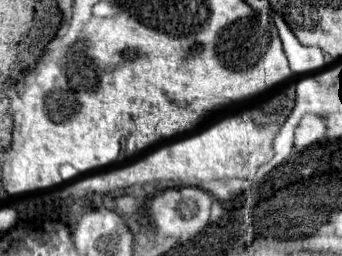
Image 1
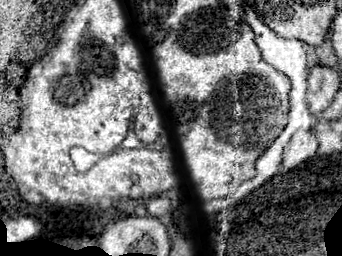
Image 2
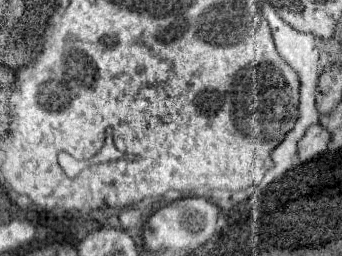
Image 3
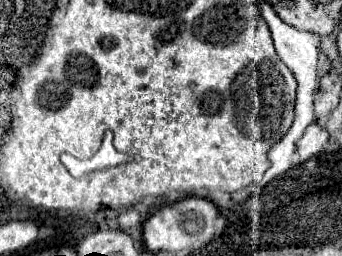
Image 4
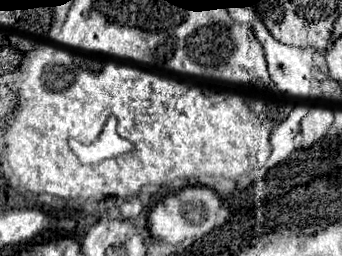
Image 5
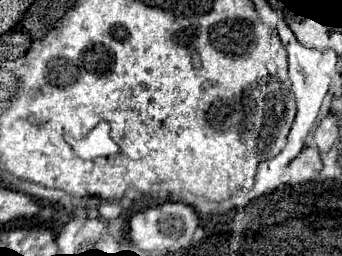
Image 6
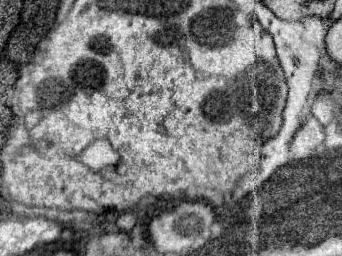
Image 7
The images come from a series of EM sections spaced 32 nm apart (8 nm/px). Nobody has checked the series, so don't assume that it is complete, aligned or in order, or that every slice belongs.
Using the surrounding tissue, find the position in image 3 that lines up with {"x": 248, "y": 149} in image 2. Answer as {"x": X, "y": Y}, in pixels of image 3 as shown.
{"x": 266, "y": 142}

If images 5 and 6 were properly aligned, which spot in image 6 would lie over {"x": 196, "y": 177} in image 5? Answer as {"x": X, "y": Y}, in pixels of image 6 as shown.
{"x": 180, "y": 193}

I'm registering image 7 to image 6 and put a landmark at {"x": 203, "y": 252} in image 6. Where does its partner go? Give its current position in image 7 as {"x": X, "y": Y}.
{"x": 226, "y": 244}

